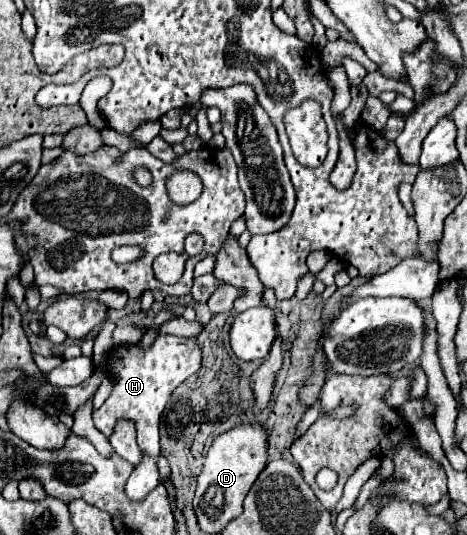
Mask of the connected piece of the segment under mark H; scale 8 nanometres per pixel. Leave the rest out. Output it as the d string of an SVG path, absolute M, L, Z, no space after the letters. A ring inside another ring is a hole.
M158 336L148 350L142 350L138 344L128 344L128 346L116 346L114 350L108 352L108 356L110 356L110 368L114 372L114 390L110 398L102 404L102 408L94 412L94 424L104 436L110 436L116 420L130 418L136 422L137 443L144 457L128 478L124 494L132 502L142 502L160 483L157 467L160 458L160 436L158 436L160 416L174 388L182 384L188 376L198 372L202 352L198 348L198 342L192 338Z

